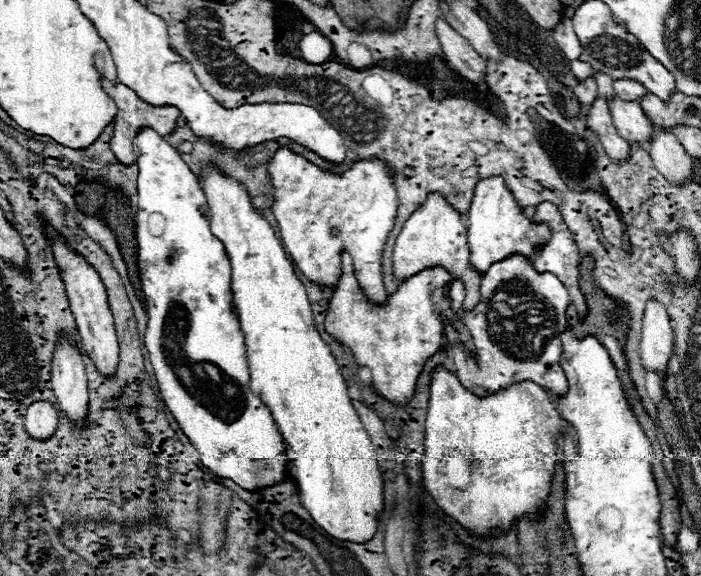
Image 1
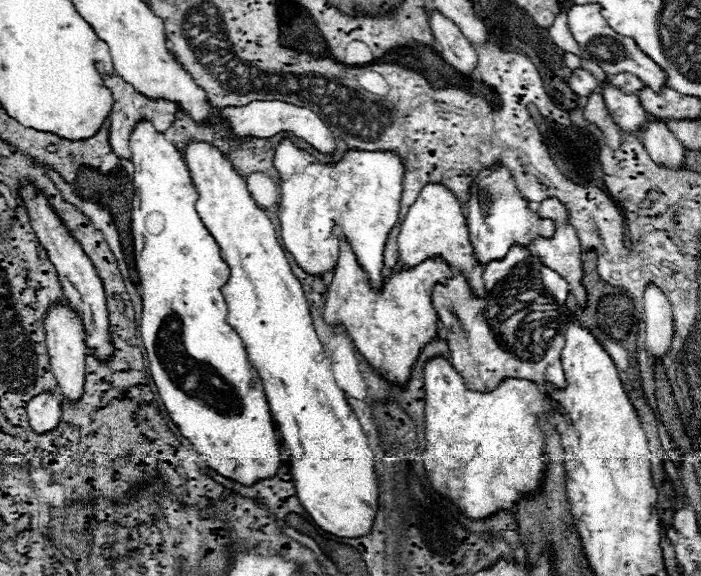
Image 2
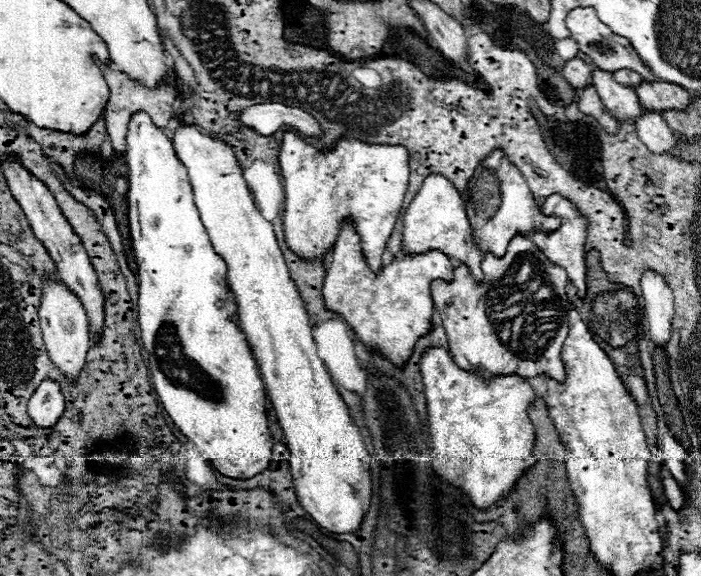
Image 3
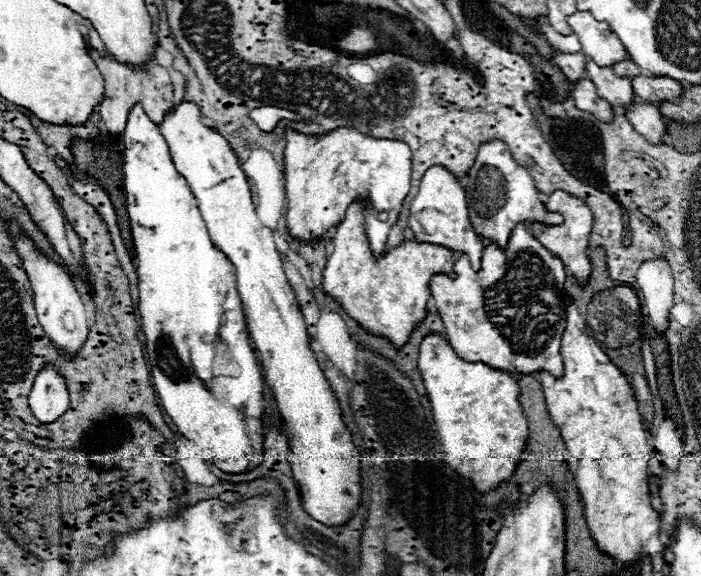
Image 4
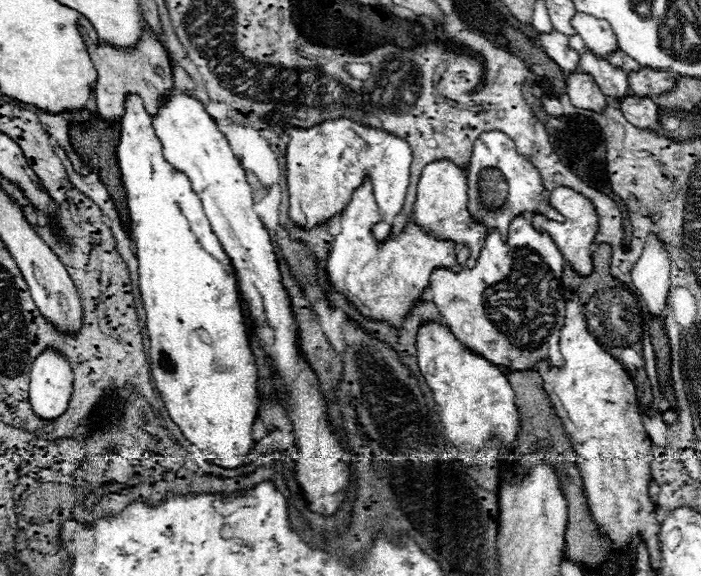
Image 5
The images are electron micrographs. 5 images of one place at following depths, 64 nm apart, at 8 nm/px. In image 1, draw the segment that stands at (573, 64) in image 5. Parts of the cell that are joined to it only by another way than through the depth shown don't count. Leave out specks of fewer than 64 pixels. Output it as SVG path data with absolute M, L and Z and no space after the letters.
M592 78L578 82L572 92L576 94L576 98L580 100L580 104L592 104L592 100L596 98L596 82Z

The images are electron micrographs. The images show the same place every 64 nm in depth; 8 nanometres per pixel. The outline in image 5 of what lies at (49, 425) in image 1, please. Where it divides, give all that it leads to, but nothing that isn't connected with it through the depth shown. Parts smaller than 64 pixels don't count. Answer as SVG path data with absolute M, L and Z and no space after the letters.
M48 346L30 370L30 404L40 418L58 418L66 412L74 390L70 360Z

